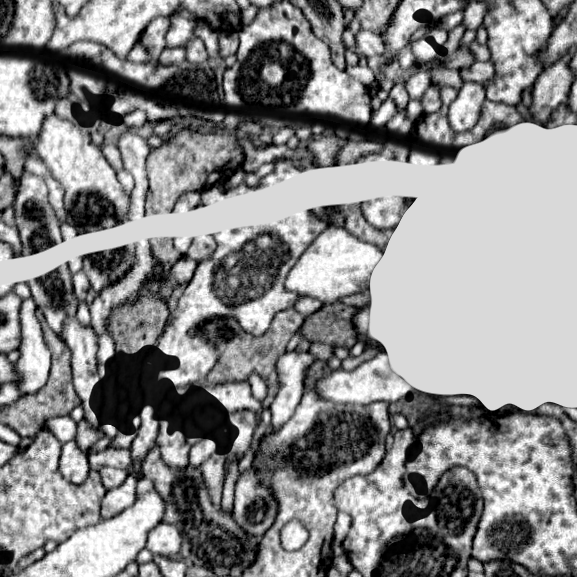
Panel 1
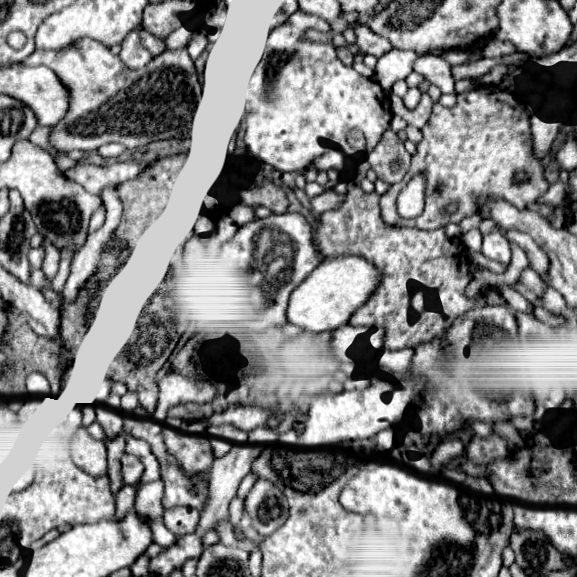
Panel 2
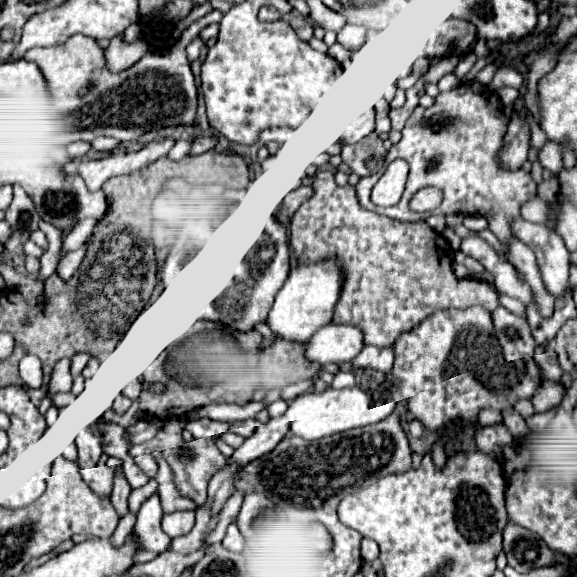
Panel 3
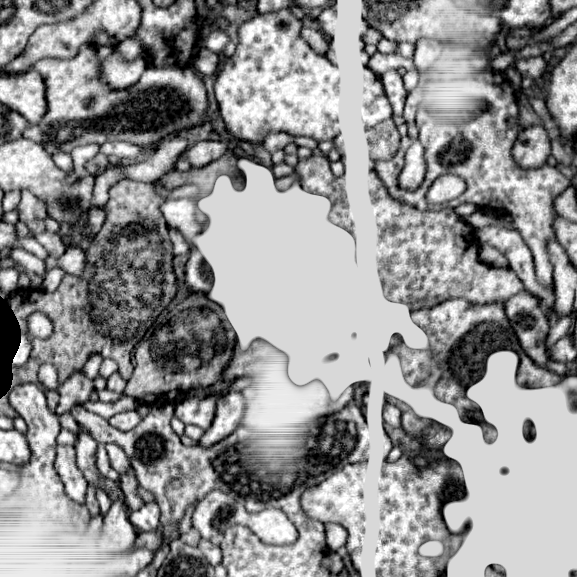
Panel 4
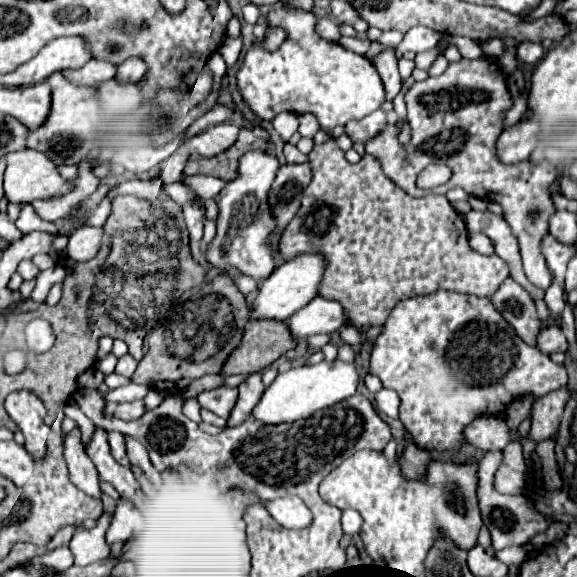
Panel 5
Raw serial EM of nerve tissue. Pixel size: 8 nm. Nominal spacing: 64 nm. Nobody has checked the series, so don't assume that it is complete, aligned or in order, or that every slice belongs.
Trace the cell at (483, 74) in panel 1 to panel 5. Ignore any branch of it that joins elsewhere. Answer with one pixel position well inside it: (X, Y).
(529, 52)

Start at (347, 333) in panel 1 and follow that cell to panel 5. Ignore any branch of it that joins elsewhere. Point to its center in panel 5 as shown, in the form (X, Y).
(263, 342)

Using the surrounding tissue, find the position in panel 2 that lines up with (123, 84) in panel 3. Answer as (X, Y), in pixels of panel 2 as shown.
(129, 89)

